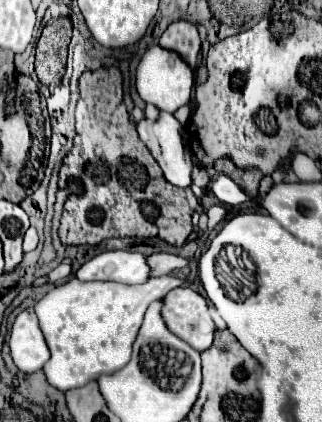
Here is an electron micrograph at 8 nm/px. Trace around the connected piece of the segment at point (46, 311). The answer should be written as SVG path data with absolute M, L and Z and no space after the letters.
M189 268L181 270L181 278L151 278L135 286L121 282L81 282L77 278L55 286L35 304L41 330L51 350L51 358L43 368L47 382L67 392L97 380L101 374L121 370L131 360L131 348L149 304L185 284L187 274Z

